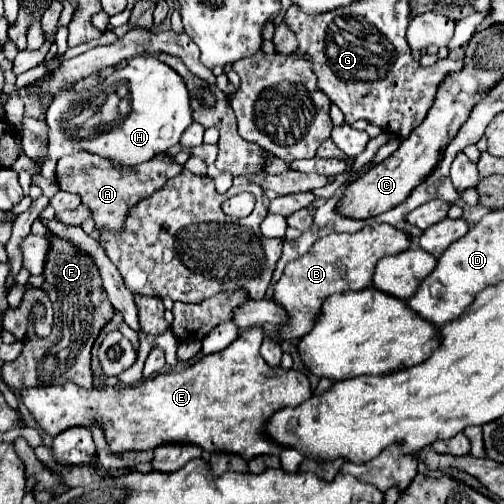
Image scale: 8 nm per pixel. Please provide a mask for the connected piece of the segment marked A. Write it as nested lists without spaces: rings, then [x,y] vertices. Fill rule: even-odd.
[[[78,152],[72,156],[64,156],[58,160],[56,166],[56,180],[60,190],[78,194],[82,198],[82,204],[86,204],[92,212],[92,220],[96,222],[96,228],[120,228],[124,224],[124,212],[132,208],[132,204],[138,204],[140,200],[152,196],[156,190],[164,186],[166,180],[180,174],[182,166],[172,162],[166,154],[156,156],[156,160],[150,160],[148,164],[140,164],[140,168],[120,168],[108,164],[108,160],[100,160],[100,156],[92,156],[88,152]]]

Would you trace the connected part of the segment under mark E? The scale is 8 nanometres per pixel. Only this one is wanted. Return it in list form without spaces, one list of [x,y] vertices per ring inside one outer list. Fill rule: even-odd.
[[[248,328],[224,350],[204,356],[184,370],[160,372],[126,388],[86,390],[72,382],[64,386],[24,388],[22,402],[38,426],[56,436],[72,426],[100,426],[112,452],[154,450],[162,444],[194,444],[206,452],[238,454],[252,460],[262,454],[280,454],[284,448],[260,436],[262,424],[284,406],[298,406],[312,396],[302,372],[268,368],[260,356],[262,328]]]

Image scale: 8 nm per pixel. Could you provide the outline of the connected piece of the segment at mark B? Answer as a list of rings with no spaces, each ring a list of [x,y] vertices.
[[[374,224],[362,228],[356,234],[328,234],[316,240],[304,256],[286,264],[282,278],[274,284],[272,300],[280,304],[288,314],[288,322],[284,322],[278,330],[280,338],[296,340],[308,334],[308,328],[312,328],[312,318],[316,318],[320,304],[330,294],[368,288],[372,284],[372,268],[376,266],[376,260],[394,256],[408,248],[410,238],[390,224]]]

